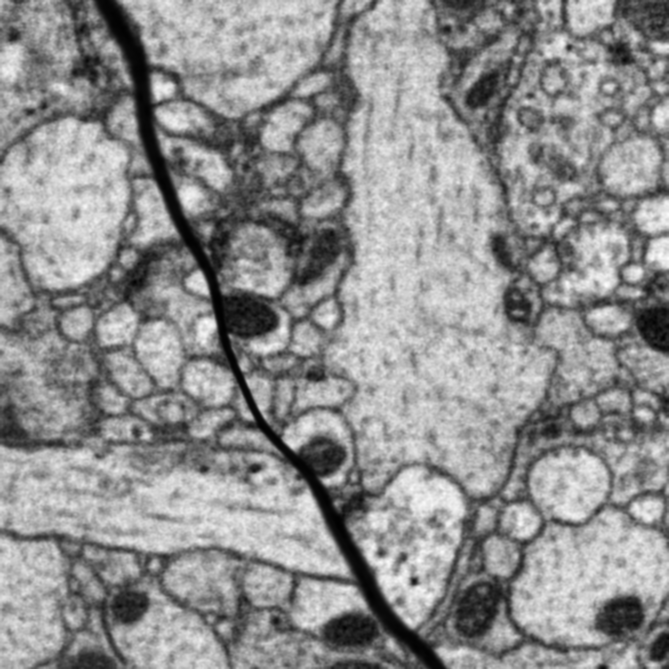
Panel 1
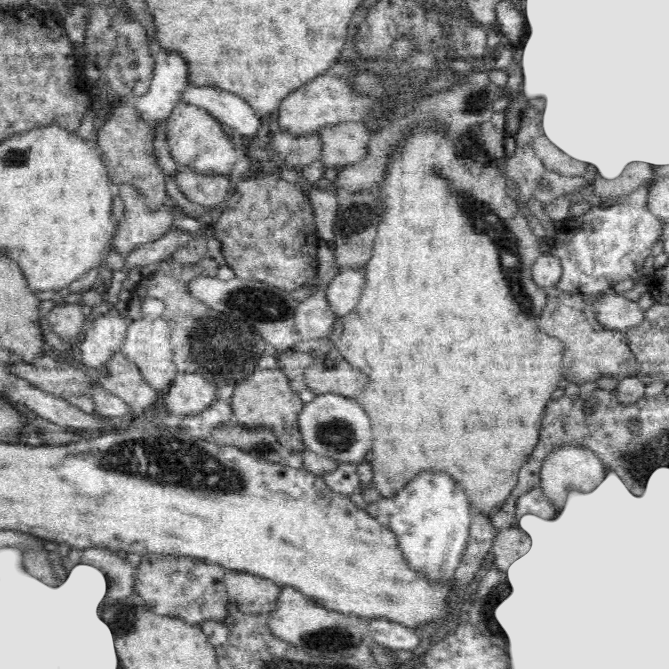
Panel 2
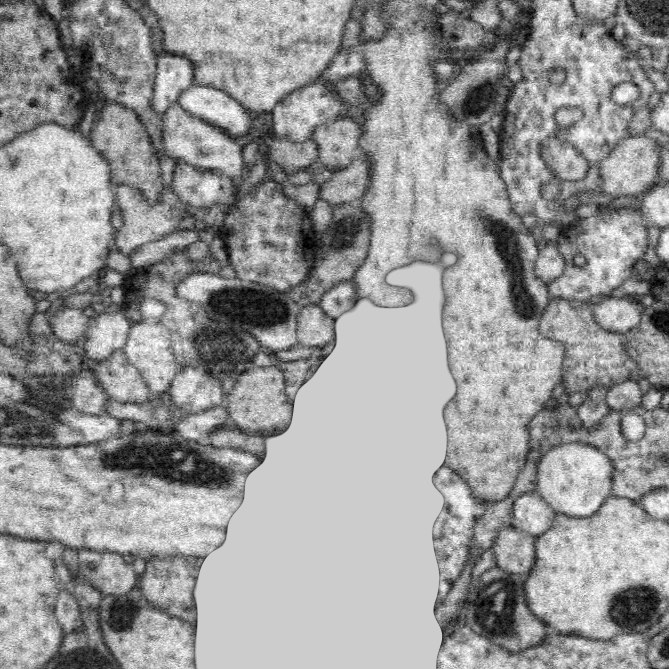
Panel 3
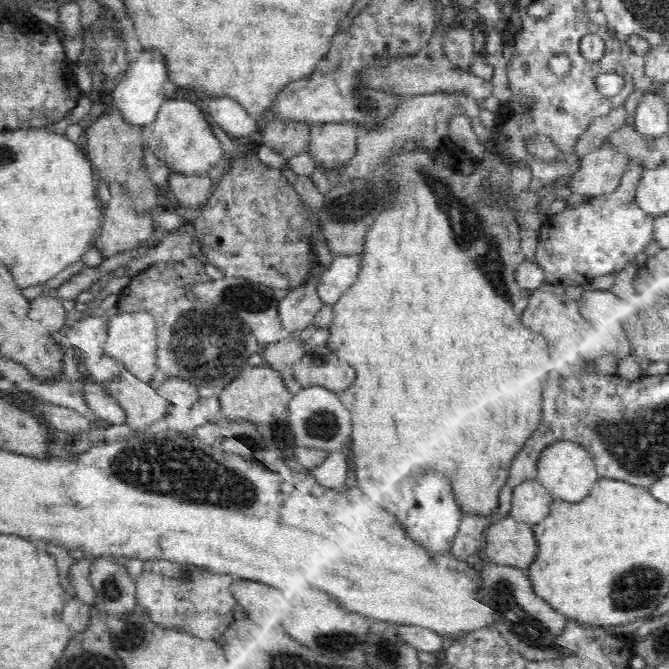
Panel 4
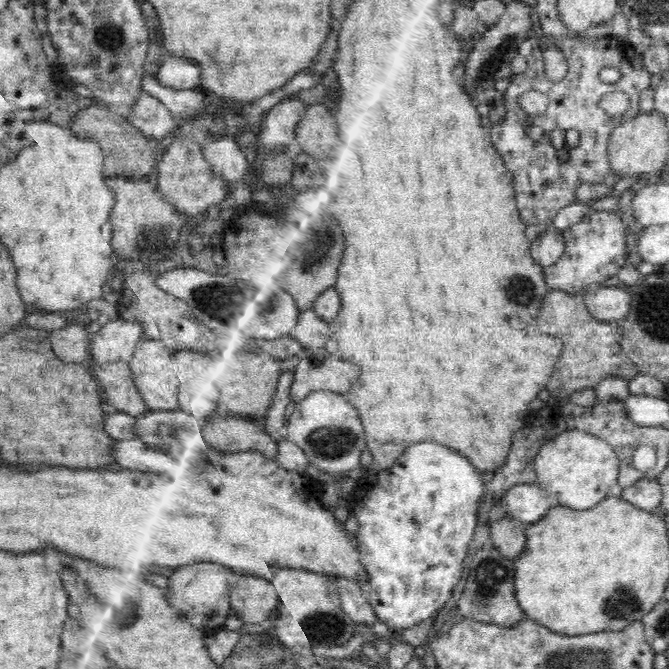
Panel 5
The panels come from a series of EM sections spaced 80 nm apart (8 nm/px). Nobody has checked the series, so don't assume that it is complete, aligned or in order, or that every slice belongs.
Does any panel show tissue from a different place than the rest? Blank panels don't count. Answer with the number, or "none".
none

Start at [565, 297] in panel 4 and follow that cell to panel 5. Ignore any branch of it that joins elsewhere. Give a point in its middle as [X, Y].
[592, 350]

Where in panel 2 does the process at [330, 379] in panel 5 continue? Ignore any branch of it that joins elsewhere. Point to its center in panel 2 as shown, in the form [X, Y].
[330, 374]

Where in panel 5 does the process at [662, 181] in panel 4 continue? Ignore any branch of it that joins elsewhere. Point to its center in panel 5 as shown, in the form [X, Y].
[655, 205]

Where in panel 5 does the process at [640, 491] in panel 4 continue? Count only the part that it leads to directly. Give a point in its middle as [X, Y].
[595, 570]

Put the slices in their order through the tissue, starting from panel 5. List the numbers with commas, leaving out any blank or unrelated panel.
5, 1, 3, 2, 4

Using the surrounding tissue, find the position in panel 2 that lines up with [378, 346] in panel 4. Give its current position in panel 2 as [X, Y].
[393, 348]

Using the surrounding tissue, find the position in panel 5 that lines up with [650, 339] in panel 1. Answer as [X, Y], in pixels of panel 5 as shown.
[652, 322]

